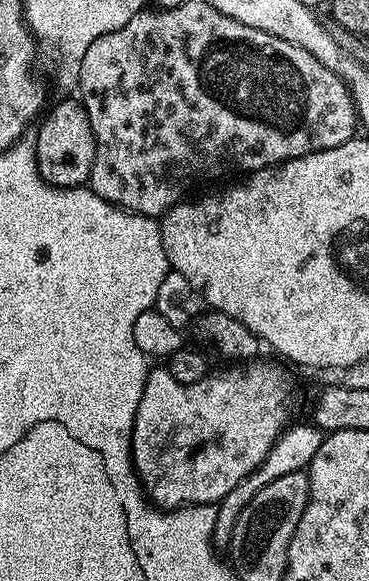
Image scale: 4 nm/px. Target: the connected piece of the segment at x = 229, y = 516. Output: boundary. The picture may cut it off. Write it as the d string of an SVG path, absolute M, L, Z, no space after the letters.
M307 422L307 424L291 423L274 443L272 450L268 450L264 462L260 462L260 466L256 466L256 470L252 470L252 474L245 476L236 487L228 490L226 497L218 504L216 526L214 527L215 545L229 545L234 527L244 510L244 506L248 506L248 502L252 502L252 498L256 498L256 494L260 494L260 490L264 490L264 486L268 486L268 482L276 482L276 478L284 478L284 474L306 472L312 458L316 458L316 450L320 450L323 439L324 433L317 424L313 422Z

